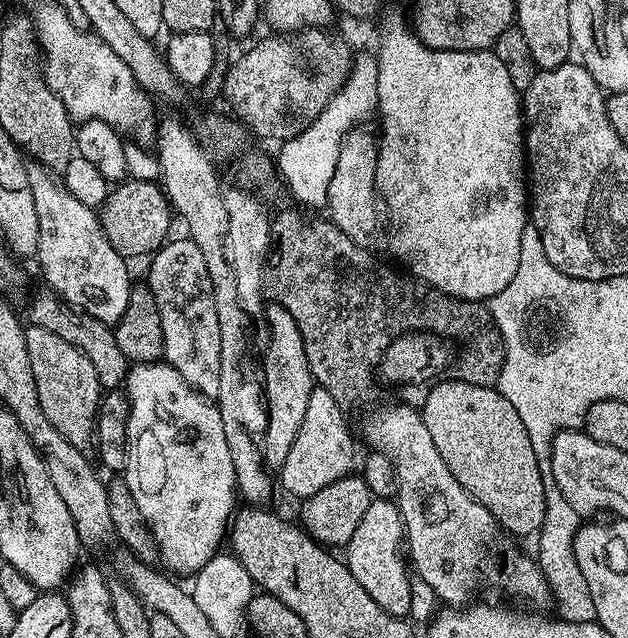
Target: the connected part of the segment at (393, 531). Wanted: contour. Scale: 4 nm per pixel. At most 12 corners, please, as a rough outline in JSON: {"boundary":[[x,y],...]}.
{"boundary":[[374,498],[347,563],[387,614],[409,616],[411,572],[396,503]]}

